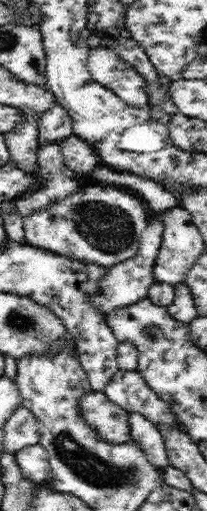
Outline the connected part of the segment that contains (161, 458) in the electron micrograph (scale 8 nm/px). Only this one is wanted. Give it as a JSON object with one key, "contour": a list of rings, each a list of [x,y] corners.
{"contour":[[[129,412],[128,419],[131,427],[131,438],[146,453],[148,462],[152,466],[160,468],[170,465],[165,441],[159,428],[138,412]]]}

